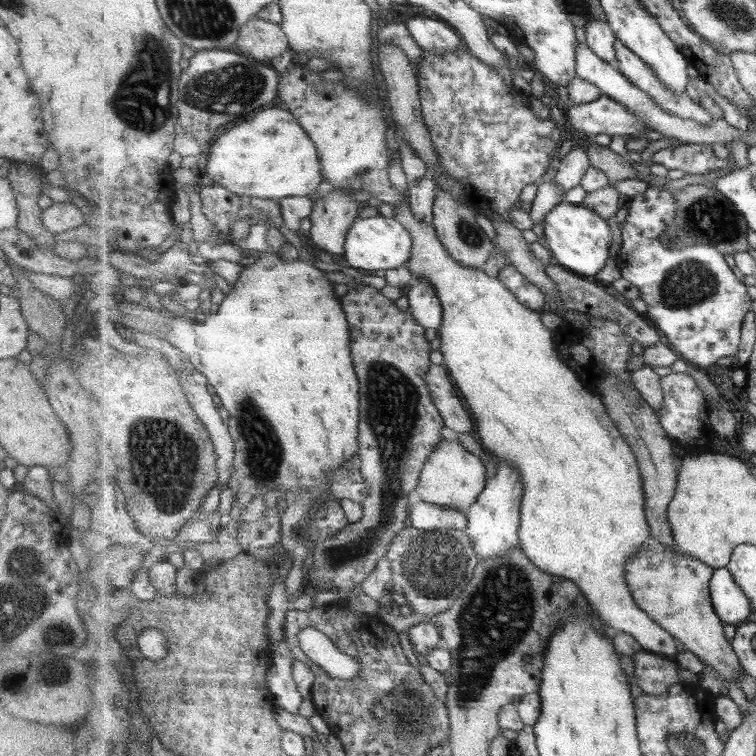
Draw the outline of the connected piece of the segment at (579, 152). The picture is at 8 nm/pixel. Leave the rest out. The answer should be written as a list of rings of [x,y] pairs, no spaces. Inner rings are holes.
[[[576,143],[572,149],[563,157],[559,164],[559,169],[553,181],[565,191],[570,191],[581,185],[583,177],[592,167],[589,153]]]

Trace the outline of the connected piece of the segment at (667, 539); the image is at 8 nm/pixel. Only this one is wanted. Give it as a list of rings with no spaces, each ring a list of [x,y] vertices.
[[[609,374],[598,387],[599,396],[602,397],[610,417],[614,419],[619,431],[623,432],[623,439],[634,448],[635,457],[639,459],[642,468],[643,489],[646,492],[646,517],[652,536],[661,544],[676,546],[674,533],[668,518],[668,509],[678,490],[679,464],[673,456],[673,444],[665,427],[659,422],[657,412],[642,397],[637,386],[632,381],[620,382]]]

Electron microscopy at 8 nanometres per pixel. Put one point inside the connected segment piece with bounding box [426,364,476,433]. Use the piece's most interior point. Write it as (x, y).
(457, 416)

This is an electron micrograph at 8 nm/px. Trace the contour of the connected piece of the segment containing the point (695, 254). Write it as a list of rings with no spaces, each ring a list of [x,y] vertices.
[[[650,186],[643,194],[630,198],[627,202],[628,214],[620,226],[623,243],[616,262],[622,277],[640,291],[640,297],[647,304],[650,322],[684,360],[703,370],[707,366],[715,366],[723,356],[739,354],[741,326],[751,310],[753,298],[748,293],[748,286],[737,278],[736,268],[727,264],[718,247],[706,243],[693,244],[682,250],[669,249],[663,245],[663,233],[673,224],[677,214],[678,206],[673,192]]]

